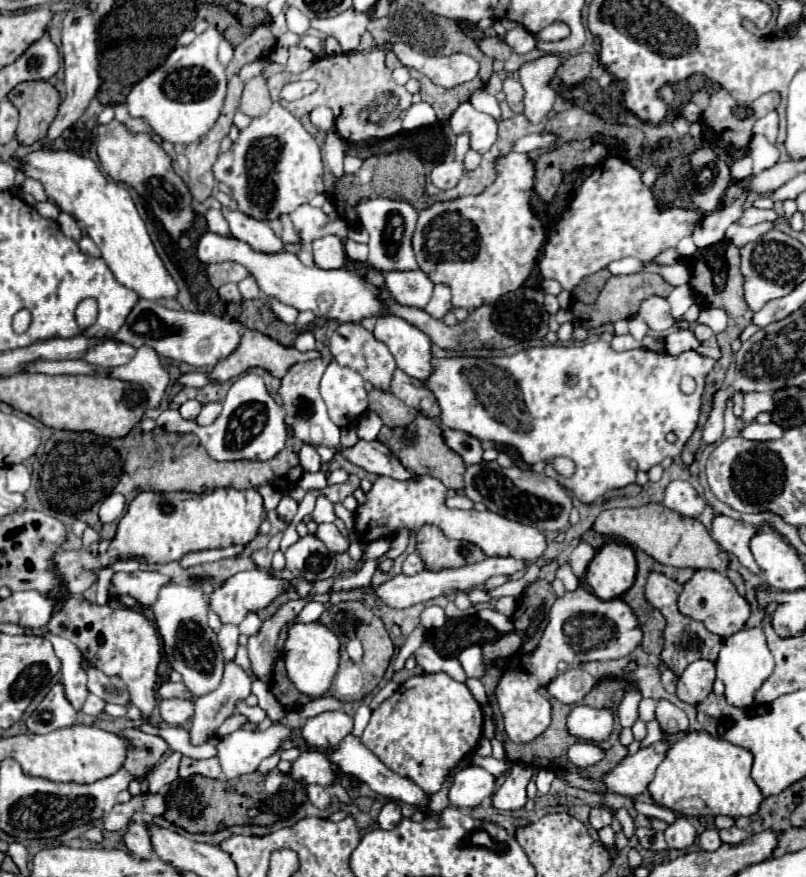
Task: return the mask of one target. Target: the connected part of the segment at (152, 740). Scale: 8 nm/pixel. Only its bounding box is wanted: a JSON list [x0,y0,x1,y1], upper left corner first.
[121,728,169,776]

